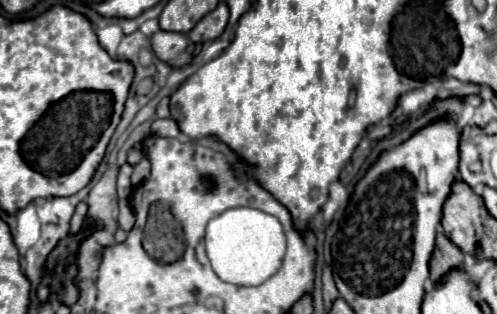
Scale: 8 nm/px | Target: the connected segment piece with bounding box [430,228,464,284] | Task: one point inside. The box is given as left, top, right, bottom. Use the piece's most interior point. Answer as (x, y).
(445, 256)

